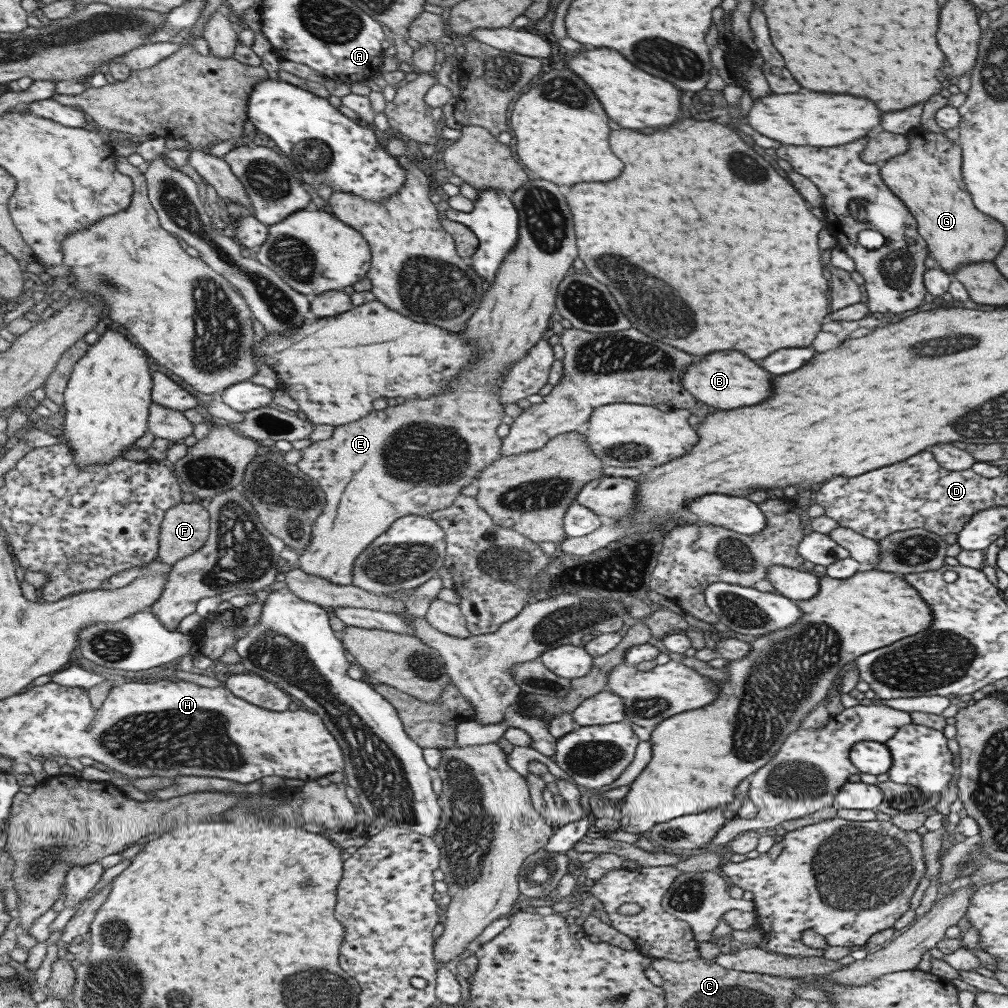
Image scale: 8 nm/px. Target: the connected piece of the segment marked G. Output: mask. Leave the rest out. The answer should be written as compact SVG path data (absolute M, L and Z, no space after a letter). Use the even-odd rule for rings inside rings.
M920 126L903 135L906 135L907 150L880 162L878 173L917 220L919 228L916 231L926 242L928 254L934 258L936 266L951 276L959 266L983 260L991 262L1005 244L1005 228L993 218L979 214L969 194L963 190L959 176L960 146L947 141L946 135L925 131Z

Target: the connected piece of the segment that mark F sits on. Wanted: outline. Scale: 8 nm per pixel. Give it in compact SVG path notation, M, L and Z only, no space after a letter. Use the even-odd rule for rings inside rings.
M180 502L163 519L163 546L157 560L173 565L205 544L209 532L209 512L199 503Z

